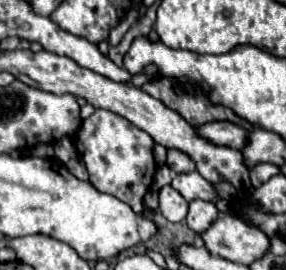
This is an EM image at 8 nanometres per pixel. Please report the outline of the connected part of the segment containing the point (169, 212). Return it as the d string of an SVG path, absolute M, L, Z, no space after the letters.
M164 186L160 190L160 212L170 222L182 222L188 214L188 200L184 200L184 196L180 196L172 186Z

